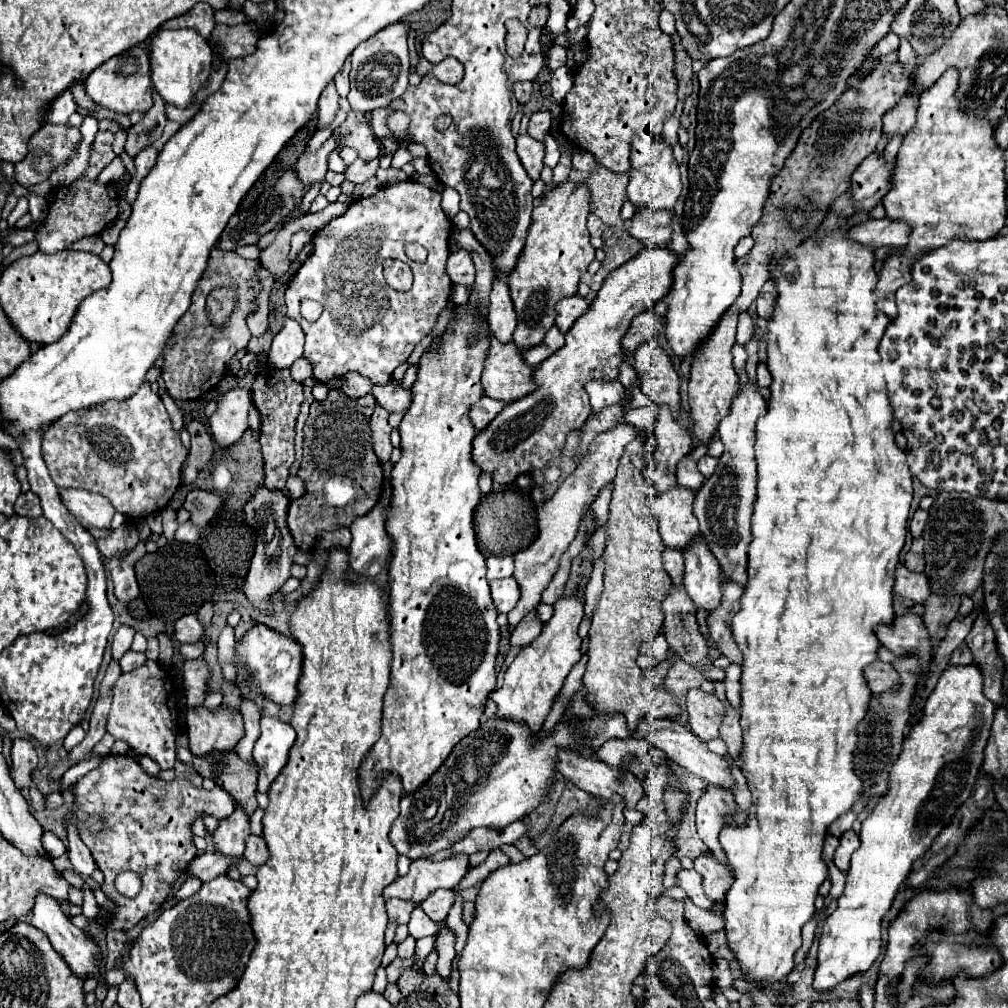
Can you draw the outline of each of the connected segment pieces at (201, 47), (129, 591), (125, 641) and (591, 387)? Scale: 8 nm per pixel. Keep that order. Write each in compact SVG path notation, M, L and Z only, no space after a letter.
M157 30L149 36L149 60L151 82L155 90L161 94L161 98L173 106L187 108L193 102L195 92L207 82L211 74L213 50L197 30Z
M105 558L105 564L109 568L113 580L113 592L119 598L119 602L123 604L133 602L139 596L139 584L133 568L123 558Z
M121 626L117 630L117 634L113 636L113 644L111 644L111 656L113 656L113 660L119 660L131 648L133 636L135 636L135 630L129 628L129 626Z
M589 380L585 386L593 412L599 412L605 406L623 402L623 386L617 380Z

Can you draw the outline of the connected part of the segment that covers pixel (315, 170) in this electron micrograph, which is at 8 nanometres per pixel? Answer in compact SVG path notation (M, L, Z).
M331 136L317 152L303 152L295 164L295 170L305 184L305 188L311 188L315 182L323 180L327 174L327 158L333 150L337 150L337 140Z

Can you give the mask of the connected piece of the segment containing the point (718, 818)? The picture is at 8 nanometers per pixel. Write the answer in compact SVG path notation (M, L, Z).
M707 786L707 792L697 802L695 810L697 832L721 864L727 864L727 856L719 842L719 832L727 826L725 818L733 816L735 812L737 812L735 796L727 794L725 790L719 790L719 786Z

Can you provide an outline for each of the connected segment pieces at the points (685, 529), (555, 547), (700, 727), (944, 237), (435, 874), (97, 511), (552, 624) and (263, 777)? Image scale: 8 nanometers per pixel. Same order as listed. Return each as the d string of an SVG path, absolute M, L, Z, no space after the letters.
M675 488L667 494L659 494L653 502L653 514L659 520L659 530L663 544L667 548L685 550L689 542L701 536L697 518L691 510L695 492L689 488Z
M623 424L623 426L617 426L611 432L599 434L591 442L587 456L581 458L581 462L577 464L575 472L571 476L567 476L565 482L557 488L557 492L541 506L541 510L539 510L539 538L527 550L521 550L519 554L515 554L515 572L513 572L513 576L521 586L521 600L507 614L509 632L521 622L521 618L529 610L533 610L541 602L541 592L545 590L545 586L553 578L561 554L567 550L567 546L577 536L577 528L579 528L579 522L583 518L583 512L587 510L587 506L591 502L597 500L599 492L615 478L617 462L619 462L623 450L625 450L625 446L631 440L635 440L639 432L641 432L641 428L631 426L631 424Z
M701 688L689 690L687 712L689 712L691 732L701 742L709 742L719 736L719 726L725 716L725 708L715 694L707 694Z
M949 68L931 88L923 90L919 96L919 110L917 110L917 124L911 132L905 134L903 144L897 154L897 166L895 166L895 182L893 188L883 198L883 206L887 210L889 218L903 220L911 224L911 244L907 244L901 254L893 254L885 260L883 270L879 272L877 282L877 294L879 294L879 310L895 318L897 306L895 306L895 292L911 282L911 264L917 262L923 254L945 246L947 242L955 238L967 238L967 240L989 240L995 236L1003 226L1007 218L1007 202L1005 202L1005 156L1003 148L995 142L995 130L987 118L977 118L971 114L965 114L959 110L959 100L955 98L959 90L959 72L955 68Z
M459 854L455 858L437 862L437 860L419 860L411 862L411 870L407 876L395 880L383 890L383 898L401 898L411 900L413 904L421 904L439 888L455 888L459 880L467 872L467 854Z
M59 488L61 504L73 514L81 526L105 528L113 518L113 506L101 494L75 490L75 488Z
M563 596L559 602L555 602L553 608L555 608L553 618L543 624L541 636L535 638L529 646L525 646L511 662L509 670L505 672L505 682L501 690L495 690L489 694L489 698L497 706L497 712L495 712L497 718L527 724L531 734L541 730L543 720L553 706L557 692L563 688L563 682L571 672L573 664L581 658L581 652L579 652L581 638L577 634L579 622L583 618L581 600L577 596L571 596L571 598Z
M265 716L261 720L261 736L253 748L253 758L259 766L259 792L267 792L271 782L281 774L295 736L293 726L277 716Z

